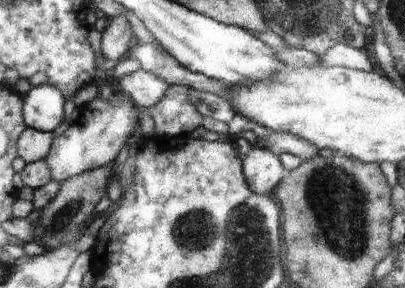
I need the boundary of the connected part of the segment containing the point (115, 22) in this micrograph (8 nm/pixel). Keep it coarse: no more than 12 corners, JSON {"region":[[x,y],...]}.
{"region":[[127,18],[101,26],[101,52],[119,62],[127,56],[133,32]]}

